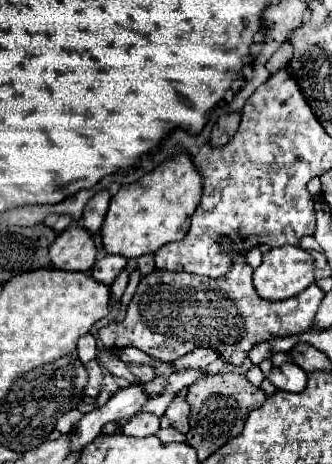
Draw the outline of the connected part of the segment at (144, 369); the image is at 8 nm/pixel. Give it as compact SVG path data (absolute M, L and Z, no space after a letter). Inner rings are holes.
M129 364L129 370L141 380L141 382L153 382L157 378L153 366L149 364Z

